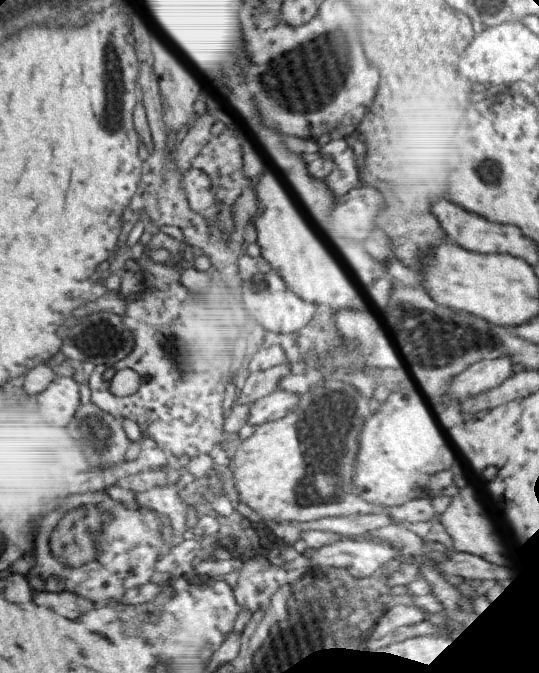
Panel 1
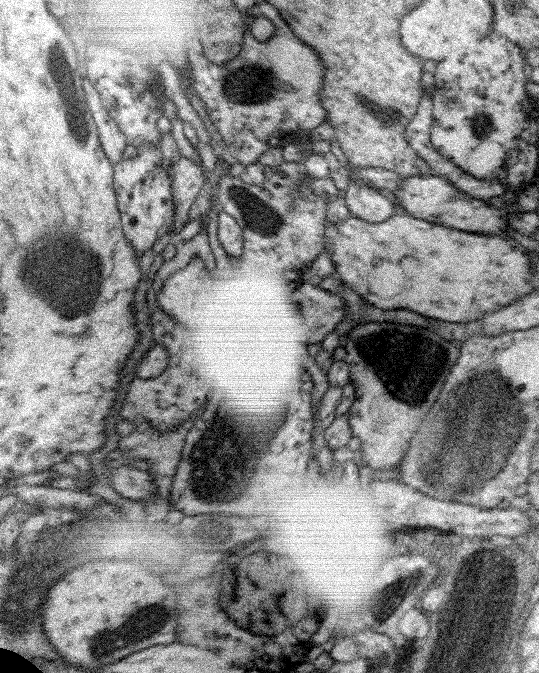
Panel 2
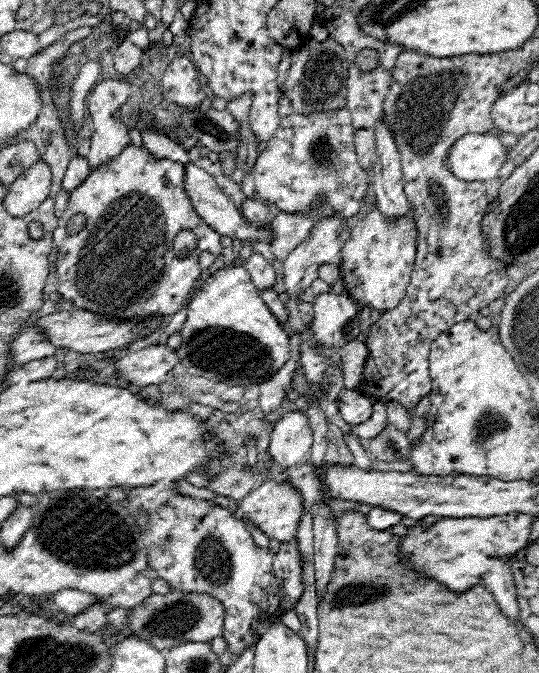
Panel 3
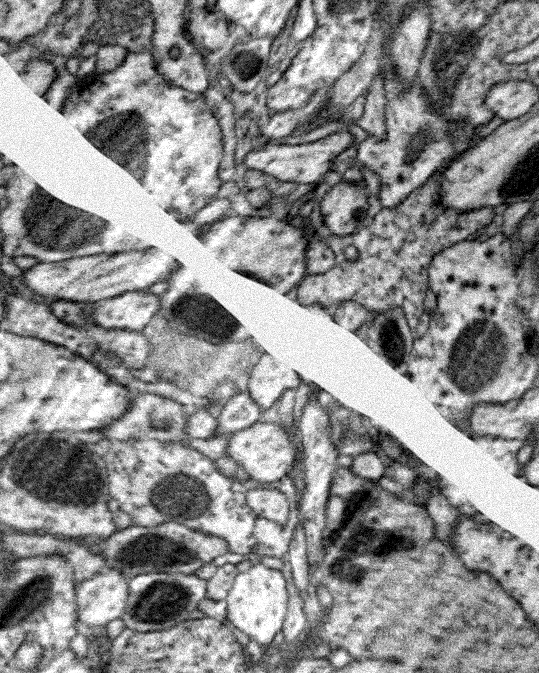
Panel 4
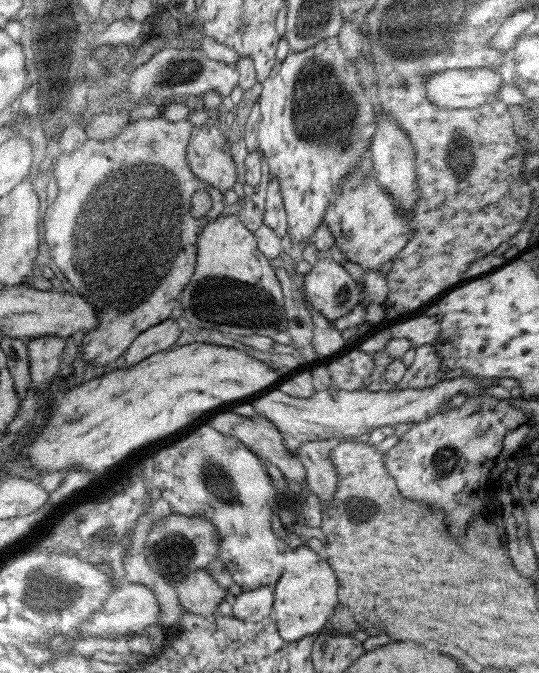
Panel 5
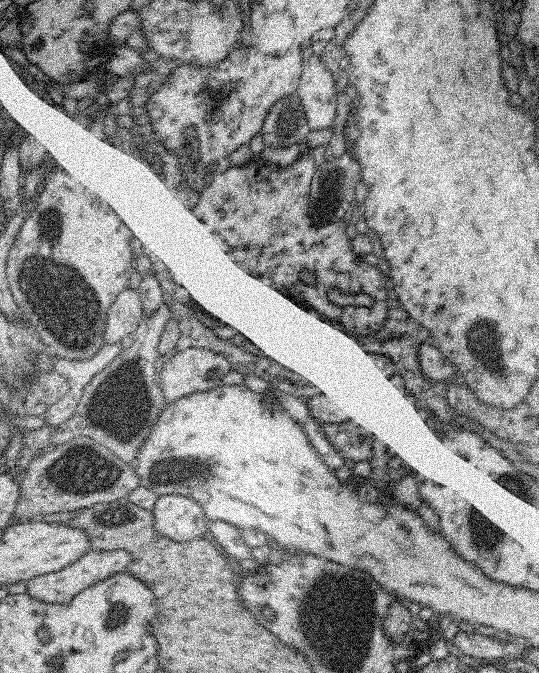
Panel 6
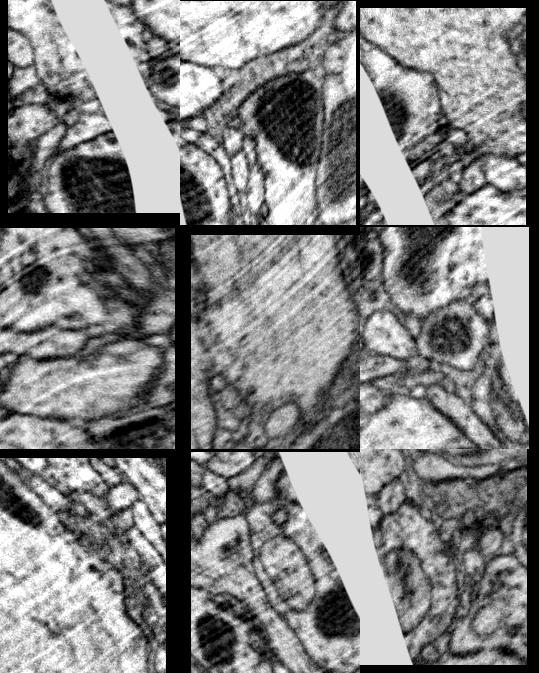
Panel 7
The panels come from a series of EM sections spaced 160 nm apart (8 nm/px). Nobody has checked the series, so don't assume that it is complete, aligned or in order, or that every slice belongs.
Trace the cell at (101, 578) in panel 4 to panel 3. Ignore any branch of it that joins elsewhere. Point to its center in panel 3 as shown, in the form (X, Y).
(138, 662)

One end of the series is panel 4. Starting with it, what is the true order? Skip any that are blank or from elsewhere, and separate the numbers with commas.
4, 3, 5, 2, 7, 1, 6

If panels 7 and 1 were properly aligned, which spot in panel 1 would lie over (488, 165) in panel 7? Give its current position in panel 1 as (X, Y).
(324, 196)

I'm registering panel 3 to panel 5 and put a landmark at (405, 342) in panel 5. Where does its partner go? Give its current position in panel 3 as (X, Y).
(394, 430)

